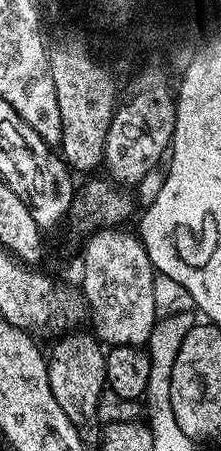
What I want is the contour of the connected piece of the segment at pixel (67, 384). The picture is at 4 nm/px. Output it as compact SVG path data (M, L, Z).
M79 331L64 334L64 338L49 353L48 369L50 386L57 403L71 422L82 426L98 414L100 396L106 390L107 356L94 334L75 332Z

